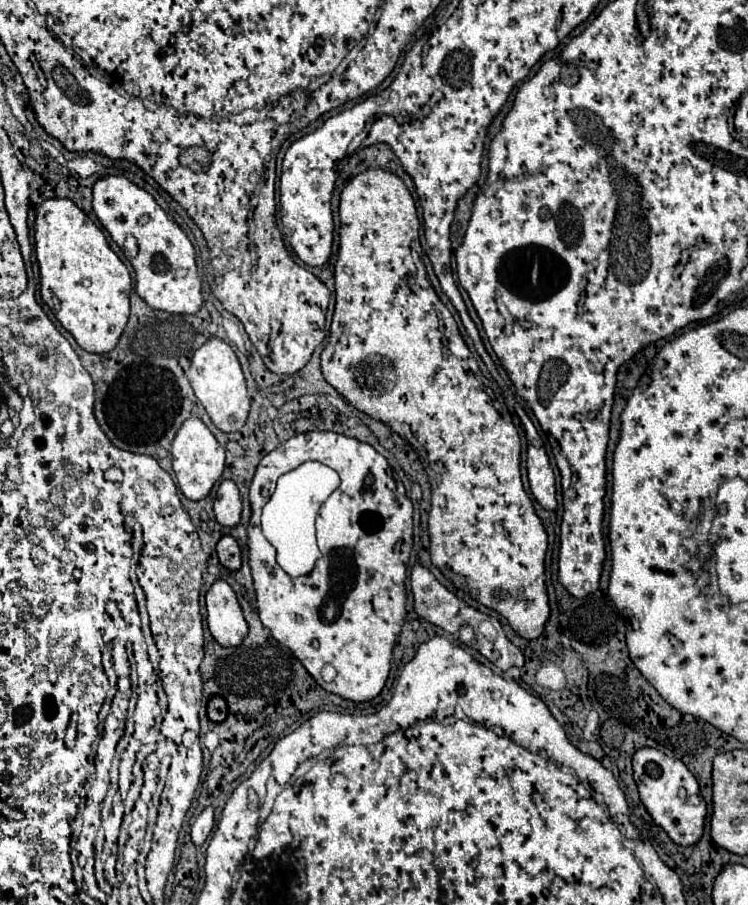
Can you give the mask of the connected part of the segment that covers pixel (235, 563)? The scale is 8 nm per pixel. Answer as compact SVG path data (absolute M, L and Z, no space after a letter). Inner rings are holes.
M225 535L219 539L217 555L219 555L221 565L225 565L231 571L237 571L241 567L241 549L231 535Z

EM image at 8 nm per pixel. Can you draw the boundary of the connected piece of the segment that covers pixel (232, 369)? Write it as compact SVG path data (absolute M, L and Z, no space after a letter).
M211 337L209 341L205 341L193 355L191 359L191 369L189 369L189 383L197 395L197 399L203 403L203 407L207 409L211 421L225 433L231 431L239 431L249 415L249 395L247 395L247 387L245 387L245 377L239 365L239 359L235 355L235 351L231 349L229 343Z

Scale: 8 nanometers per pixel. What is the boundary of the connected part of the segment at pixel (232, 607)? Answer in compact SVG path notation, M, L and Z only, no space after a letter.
M215 581L207 591L207 625L223 647L237 647L247 637L247 621L235 591L225 581Z

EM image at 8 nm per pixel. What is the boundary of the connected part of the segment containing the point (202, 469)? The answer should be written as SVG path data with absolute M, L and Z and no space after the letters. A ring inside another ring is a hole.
M191 417L177 431L171 453L173 453L173 471L183 495L193 501L205 499L225 467L225 449L219 445L215 435L207 429L207 425L201 419Z

